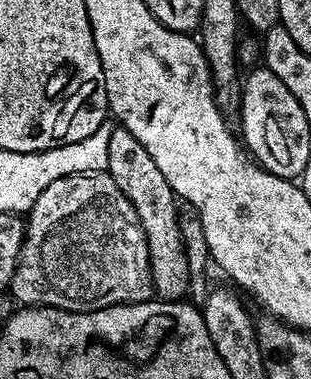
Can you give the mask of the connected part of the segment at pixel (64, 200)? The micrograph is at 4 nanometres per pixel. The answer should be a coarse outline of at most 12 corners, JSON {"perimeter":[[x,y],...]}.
{"perimeter":[[108,170],[59,177],[25,219],[28,302],[154,298]]}

